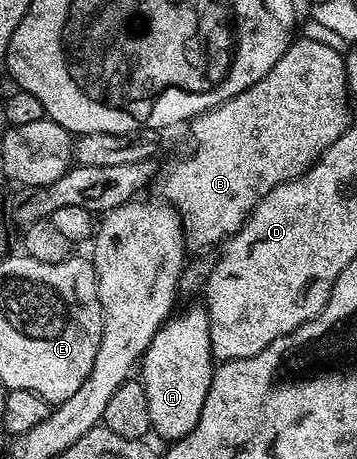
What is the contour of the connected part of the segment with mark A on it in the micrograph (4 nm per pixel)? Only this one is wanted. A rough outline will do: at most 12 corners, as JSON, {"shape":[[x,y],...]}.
{"shape":[[208,308],[162,324],[139,365],[151,429],[195,430],[215,367]]}

